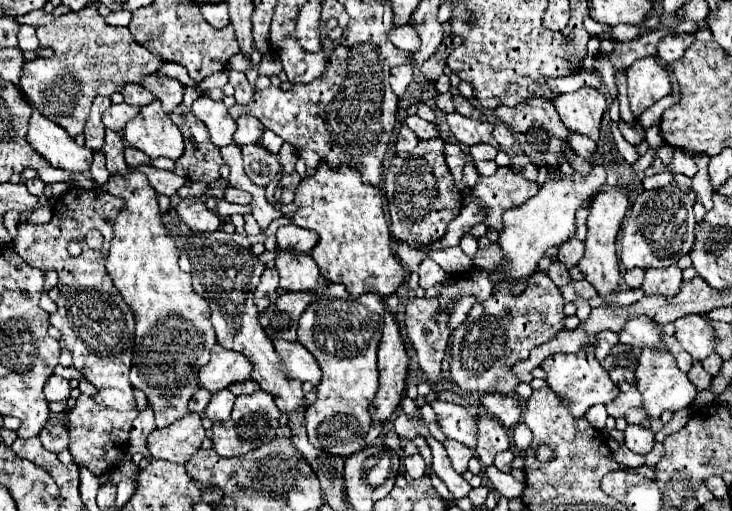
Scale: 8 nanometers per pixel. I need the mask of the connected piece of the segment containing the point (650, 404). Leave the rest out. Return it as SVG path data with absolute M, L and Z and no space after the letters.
M643 348L639 366L635 370L635 378L637 388L643 394L643 408L651 418L659 418L663 410L677 412L681 408L687 408L697 396L697 388L693 386L689 376L683 370L679 370L675 358L665 348Z

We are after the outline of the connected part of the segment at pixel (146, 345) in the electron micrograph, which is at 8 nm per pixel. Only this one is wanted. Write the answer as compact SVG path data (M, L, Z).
M129 170L127 176L111 176L103 190L125 198L125 208L119 212L113 224L113 240L107 256L107 274L111 276L115 288L121 292L123 300L129 304L135 316L135 356L131 366L131 384L145 392L153 412L157 428L165 428L179 418L187 416L189 400L199 388L199 370L209 362L211 348L217 344L213 326L209 324L209 306L207 302L193 292L191 276L185 274L177 264L177 246L167 236L161 224L161 212L157 206L157 192L145 180L145 174Z

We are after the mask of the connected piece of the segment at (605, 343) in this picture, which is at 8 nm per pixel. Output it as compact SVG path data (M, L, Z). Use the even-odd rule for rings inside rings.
M611 330L599 332L599 334L597 334L597 346L595 346L595 356L597 356L597 360L603 360L615 344L617 344L617 334L615 334L615 332L611 332Z

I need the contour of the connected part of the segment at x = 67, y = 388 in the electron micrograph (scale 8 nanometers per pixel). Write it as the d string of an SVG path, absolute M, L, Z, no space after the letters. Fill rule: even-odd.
M53 374L47 380L47 384L45 384L45 398L49 402L53 402L53 400L67 400L69 396L71 396L71 384L69 384L69 380Z

